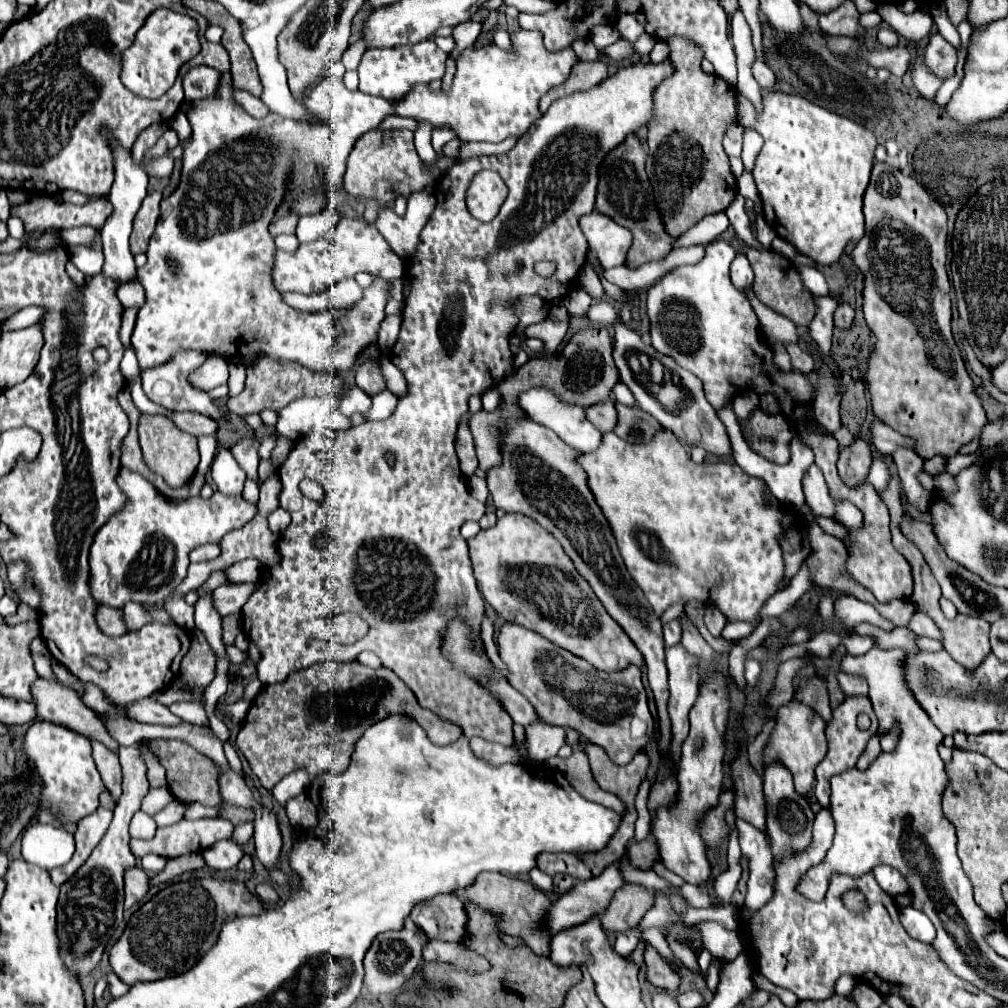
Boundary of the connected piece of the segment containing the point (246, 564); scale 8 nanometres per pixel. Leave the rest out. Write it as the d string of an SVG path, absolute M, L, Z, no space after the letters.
M244 559L242 563L234 563L230 569L226 569L226 583L256 583L260 577L262 565L258 559Z

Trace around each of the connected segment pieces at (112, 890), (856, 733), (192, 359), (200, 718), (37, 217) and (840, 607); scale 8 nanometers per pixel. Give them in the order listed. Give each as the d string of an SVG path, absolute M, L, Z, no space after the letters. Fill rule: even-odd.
M140 741L128 747L120 746L120 765L122 765L122 795L114 809L114 819L100 839L86 863L60 887L58 899L58 937L60 955L74 975L88 975L100 961L104 949L112 943L114 929L122 921L122 901L124 901L124 869L136 865L136 857L130 851L128 823L132 815L140 809L140 801L148 793L150 785L146 779L146 761L140 749L146 747L150 753L150 741Z
M846 697L836 709L832 709L832 719L828 721L828 727L826 727L828 755L816 767L816 799L820 801L820 805L830 803L830 777L838 775L838 773L844 773L846 769L854 767L858 755L864 751L864 745L868 743L868 739L876 731L878 731L878 719L874 715L874 709L872 709L872 703L870 703L868 697ZM858 713L868 713L872 717L870 729L858 729L858 725L856 725L856 715Z
M188 351L188 353L182 353L182 355L176 355L172 361L168 361L166 365L160 365L160 367L154 367L154 369L148 369L142 373L142 389L144 393L158 405L164 405L172 411L198 411L198 413L204 413L208 417L214 417L214 419L224 419L224 415L220 413L218 405L208 397L206 391L200 391L200 389L194 389L190 383L188 383L188 373L198 367L202 361L206 359L206 355L202 353L196 353L196 351Z
M180 701L180 703L172 703L170 705L170 711L178 717L182 717L184 721L188 723L194 723L194 725L208 725L208 715L204 711L204 705L200 703L186 703L186 701Z
M38 197L34 201L18 203L10 207L10 215L18 215L26 231L46 229L72 229L72 227L102 227L104 219L112 213L108 199L90 201L86 205L56 203L52 197Z
M840 593L836 597L836 603L834 603L834 613L844 623L844 629L846 629L848 635L852 635L854 625L858 625L862 621L868 621L868 623L872 623L872 625L876 625L876 627L880 627L884 631L894 629L894 625L888 619L884 619L880 613L876 613L876 609L870 603L860 601L854 595Z

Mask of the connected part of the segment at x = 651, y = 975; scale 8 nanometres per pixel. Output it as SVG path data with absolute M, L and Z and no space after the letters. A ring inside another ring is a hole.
M646 945L644 963L648 965L648 979L658 987L666 991L676 991L678 987L678 973L658 955L658 951L650 945Z

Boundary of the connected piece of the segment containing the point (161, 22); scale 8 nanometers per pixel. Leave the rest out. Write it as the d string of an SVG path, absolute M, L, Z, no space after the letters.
M158 7L150 17L146 17L146 23L138 29L132 46L123 52L122 83L140 97L158 99L174 85L178 69L198 55L198 51L198 23L188 15Z

